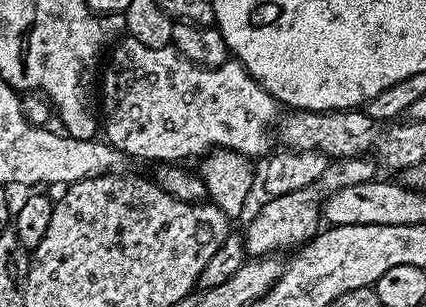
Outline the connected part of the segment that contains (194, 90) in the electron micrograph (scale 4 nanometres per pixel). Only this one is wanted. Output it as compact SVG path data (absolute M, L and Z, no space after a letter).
M124 38L119 45L111 52L111 61L107 64L107 69L102 69L101 80L103 76L103 112L107 115L107 136L105 135L106 143L111 144L117 150L123 152L124 157L131 158L136 156L139 160L151 160L150 162L183 162L186 156L202 157L204 154L210 153L216 149L227 149L229 151L240 152L248 158L256 158L255 156L266 157L272 151L271 140L273 144L273 136L267 131L272 131L273 125L276 123L277 117L281 112L281 105L274 96L271 96L259 84L258 80L247 73L246 68L234 58L228 58L224 64L220 64L218 68L202 68L200 64L195 64L189 58L175 49L174 46L168 46L163 49L154 49L150 46L145 46L141 42L132 39Z

